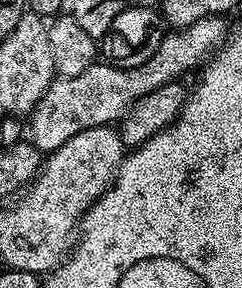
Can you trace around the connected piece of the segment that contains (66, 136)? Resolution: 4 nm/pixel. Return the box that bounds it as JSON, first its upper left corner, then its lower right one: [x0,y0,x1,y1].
[28,16,225,152]

